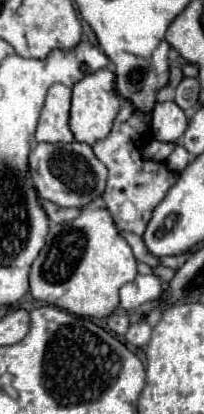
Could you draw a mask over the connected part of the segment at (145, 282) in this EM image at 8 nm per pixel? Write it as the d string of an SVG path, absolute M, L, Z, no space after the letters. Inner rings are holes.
M138 275L134 281L120 289L120 307L124 311L138 309L148 301L156 301L162 295L162 281L156 275Z

